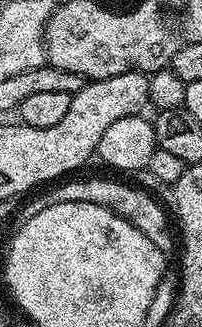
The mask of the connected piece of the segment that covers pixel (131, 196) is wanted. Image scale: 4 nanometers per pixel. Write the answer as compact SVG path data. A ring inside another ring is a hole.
M87 176L84 180L75 179L79 178L64 179L62 182L43 190L48 190L48 192L40 191L35 194L40 194L40 196L32 195L30 197L32 200L22 205L22 219L28 220L31 212L41 214L41 210L45 210L49 206L57 206L61 202L93 202L93 206L105 206L113 214L125 218L125 222L129 222L137 230L141 230L141 234L145 234L145 238L149 238L149 242L153 242L153 246L157 246L157 250L161 250L165 254L171 254L174 248L176 251L177 236L173 231L172 217L169 212L169 217L167 217L166 210L149 193L142 192L141 189L134 188L131 184L122 184L119 180L110 180L107 176ZM171 228L173 233L171 233Z

